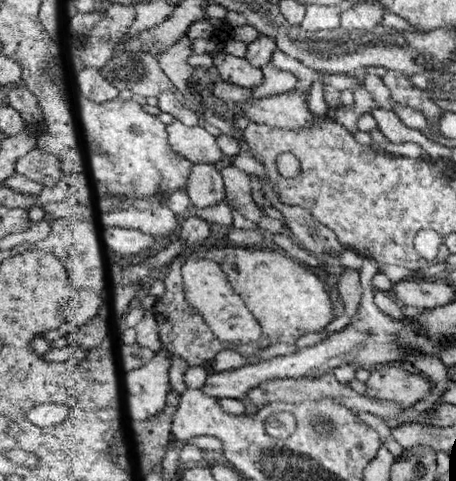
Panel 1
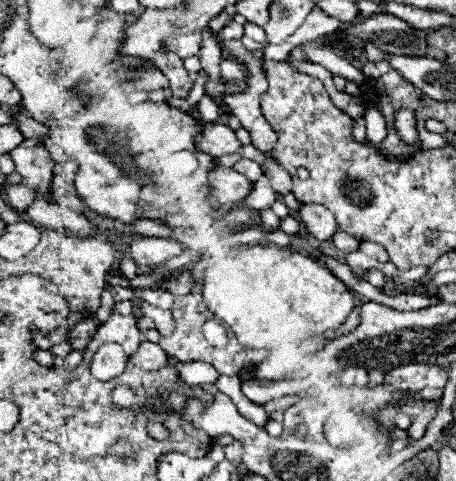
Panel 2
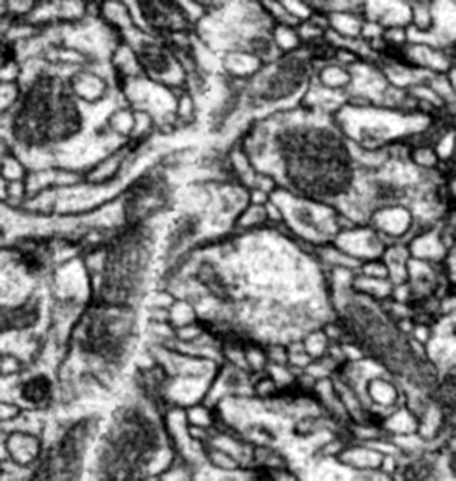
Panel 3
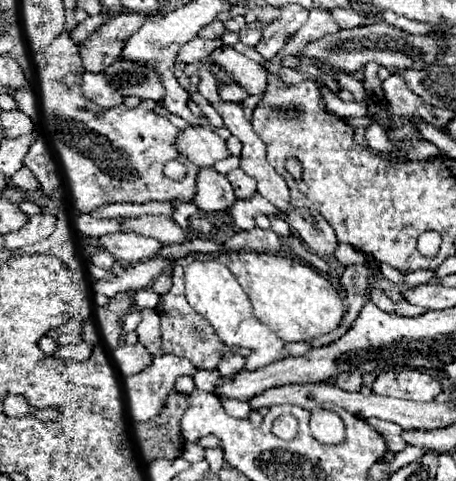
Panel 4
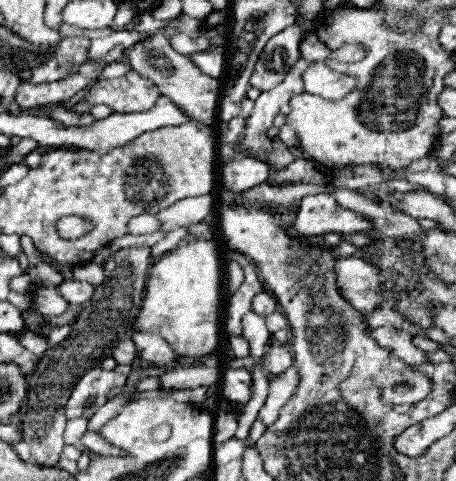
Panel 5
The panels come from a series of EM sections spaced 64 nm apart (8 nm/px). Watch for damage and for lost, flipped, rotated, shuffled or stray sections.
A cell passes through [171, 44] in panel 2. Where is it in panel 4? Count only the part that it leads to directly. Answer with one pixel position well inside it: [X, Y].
[198, 48]

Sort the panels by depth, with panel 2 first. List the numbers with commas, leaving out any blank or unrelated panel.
2, 4, 1, 5, 3

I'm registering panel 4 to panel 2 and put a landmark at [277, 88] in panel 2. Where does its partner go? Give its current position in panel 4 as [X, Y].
[274, 96]

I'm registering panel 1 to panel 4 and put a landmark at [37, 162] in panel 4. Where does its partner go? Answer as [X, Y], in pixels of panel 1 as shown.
[34, 165]

